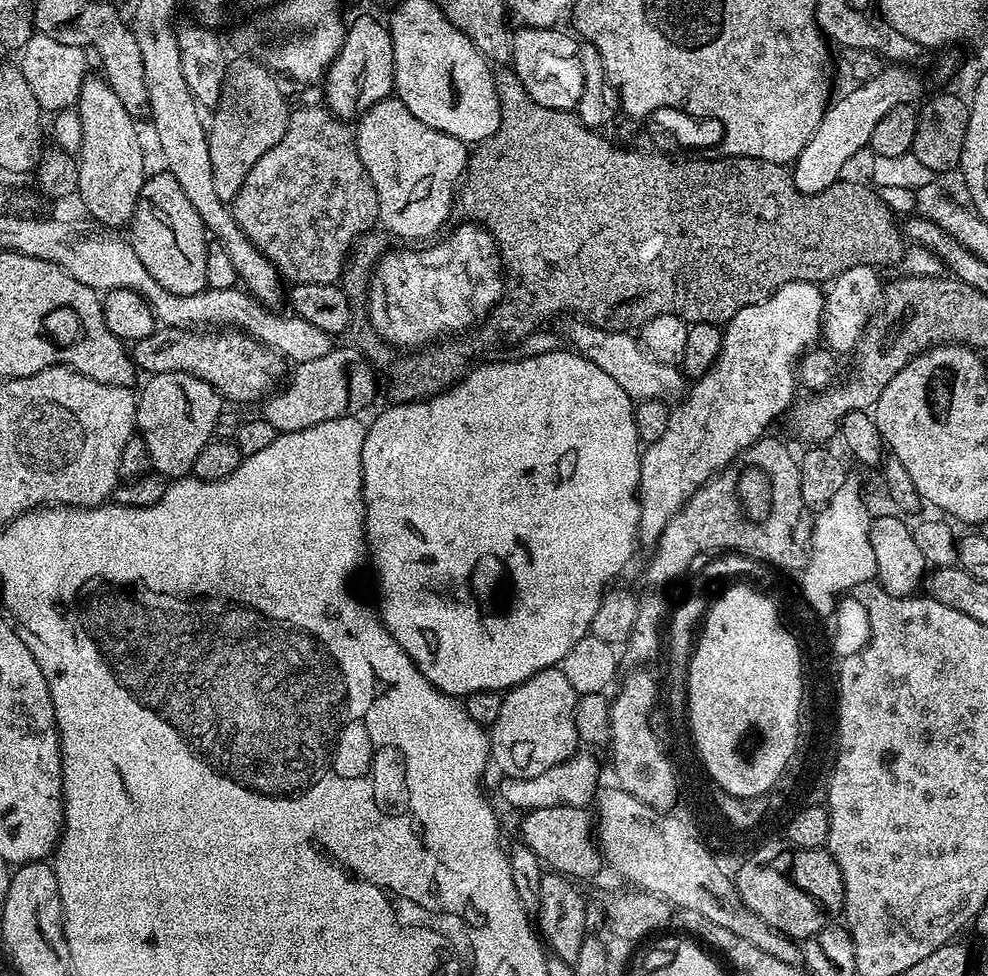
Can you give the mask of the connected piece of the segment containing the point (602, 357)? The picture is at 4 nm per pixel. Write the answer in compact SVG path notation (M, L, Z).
M575 314L561 315L558 321L561 334L572 343L569 345L590 362L594 362L594 366L599 366L605 374L610 374L610 378L614 378L614 382L618 382L618 386L626 390L626 394L633 402L641 400L676 402L685 395L686 377L683 371L675 364L658 362L658 358L651 356L631 331L611 332L594 326Z

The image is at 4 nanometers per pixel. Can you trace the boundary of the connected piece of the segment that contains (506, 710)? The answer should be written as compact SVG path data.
M559 667L547 668L503 693L498 718L490 727L490 760L501 768L505 777L514 779L534 778L563 760L570 759L578 751L574 710L578 695Z

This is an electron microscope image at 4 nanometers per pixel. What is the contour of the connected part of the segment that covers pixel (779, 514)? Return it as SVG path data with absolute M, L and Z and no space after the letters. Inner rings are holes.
M771 436L761 437L759 440L755 440L753 444L748 447L746 451L747 456L743 456L739 464L735 465L735 468L729 469L728 472L721 470L717 472L712 479L707 480L700 489L689 498L684 507L679 508L675 514L670 518L670 522L666 524L666 530L662 532L659 538L656 539L654 548L656 551L652 563L650 563L646 568L646 582L650 586L651 590L658 592L665 588L670 582L674 581L676 578L684 575L693 564L696 562L695 554L723 554L723 553L741 553L745 556L752 557L753 560L763 562L764 564L771 566L773 569L785 568L788 572L793 572L793 574L799 573L803 569L804 565L808 563L808 554L812 546L812 521L813 518L807 518L805 513L808 507L806 502L802 500L802 482L800 481L800 466L792 465L792 460L788 459L788 454L791 451L791 447L787 443L780 440L774 440L770 438Z

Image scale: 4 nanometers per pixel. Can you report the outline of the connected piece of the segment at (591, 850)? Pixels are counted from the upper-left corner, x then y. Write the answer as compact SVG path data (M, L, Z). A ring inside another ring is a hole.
M554 806L552 809L525 811L520 824L519 839L551 871L559 872L569 878L576 876L596 876L602 869L602 857L598 841L594 835L594 816L587 807L571 808Z

